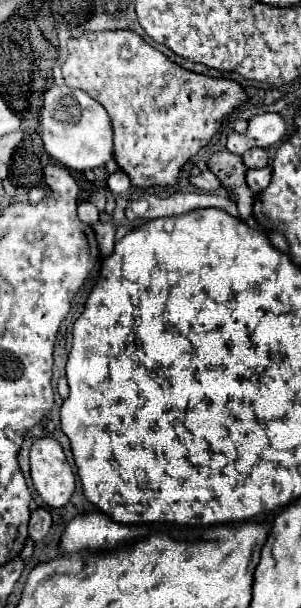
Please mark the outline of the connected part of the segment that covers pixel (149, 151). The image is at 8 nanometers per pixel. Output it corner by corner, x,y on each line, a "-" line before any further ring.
131,30
89,32
67,42
69,56
63,64
65,86
91,94
109,114
113,124
113,152
119,168
137,188
173,186
185,162
195,156
219,132
223,120
247,100
245,90
227,78
211,78
183,70
165,54
151,48
139,34

